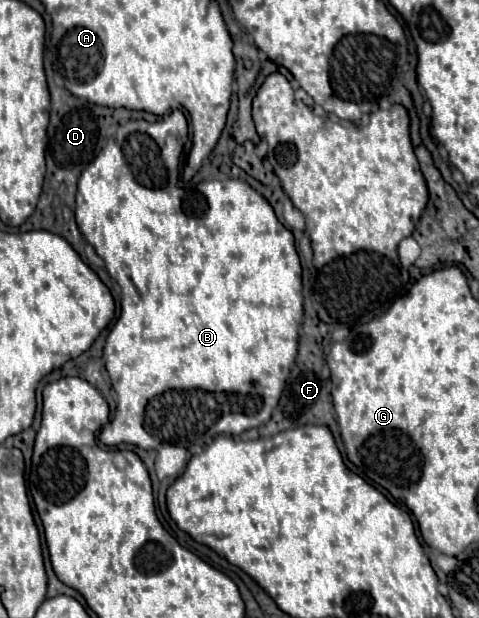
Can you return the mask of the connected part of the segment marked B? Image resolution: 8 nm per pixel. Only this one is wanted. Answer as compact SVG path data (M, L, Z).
M174 109L162 121L128 121L118 129L116 137L108 141L108 145L100 151L100 155L82 171L78 179L76 193L76 223L86 241L96 249L96 253L106 261L108 273L118 281L122 289L122 313L116 325L110 329L106 345L104 345L104 363L108 375L112 379L112 387L116 391L116 415L114 419L100 431L100 441L108 447L116 447L120 443L138 445L142 449L158 449L164 443L186 447L190 453L200 453L212 439L220 433L240 435L246 429L264 425L270 417L298 351L298 330L302 323L302 267L298 253L294 249L294 235L288 231L276 217L272 205L254 191L248 183L240 179L224 179L224 181L208 181L202 185L200 195L188 197L186 189L180 189L180 155L184 143L188 139L188 123L180 109Z

